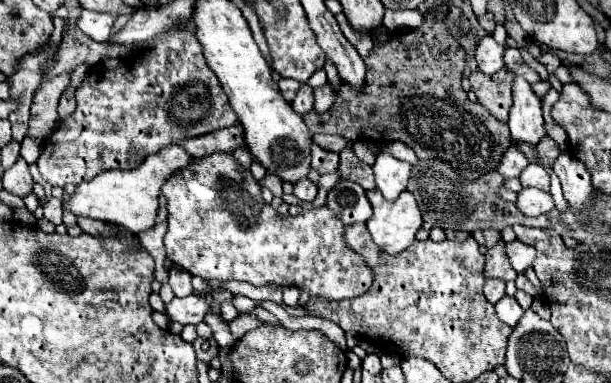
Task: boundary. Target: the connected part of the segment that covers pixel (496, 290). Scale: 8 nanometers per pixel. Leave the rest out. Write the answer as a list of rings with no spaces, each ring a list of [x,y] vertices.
[[[486,280],[484,284],[484,296],[488,298],[490,304],[496,304],[504,296],[504,282],[502,280]]]

